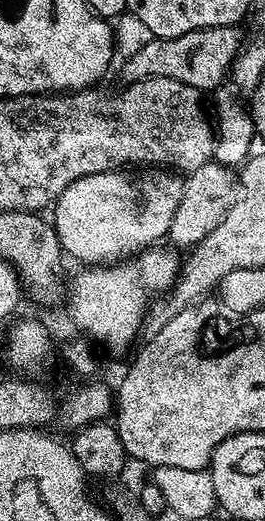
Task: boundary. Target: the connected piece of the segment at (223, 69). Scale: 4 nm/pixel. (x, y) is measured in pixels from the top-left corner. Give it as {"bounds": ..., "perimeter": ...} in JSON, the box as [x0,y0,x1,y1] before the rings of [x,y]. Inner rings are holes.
{"bounds":[120,26,242,92],"perimeter":[[[215,26],[205,30],[186,32],[177,38],[152,38],[134,56],[124,58],[120,74],[125,83],[141,82],[147,78],[165,78],[190,84],[190,88],[201,92],[215,91],[224,83],[232,68],[232,61],[242,49],[239,29],[236,26]]]}

